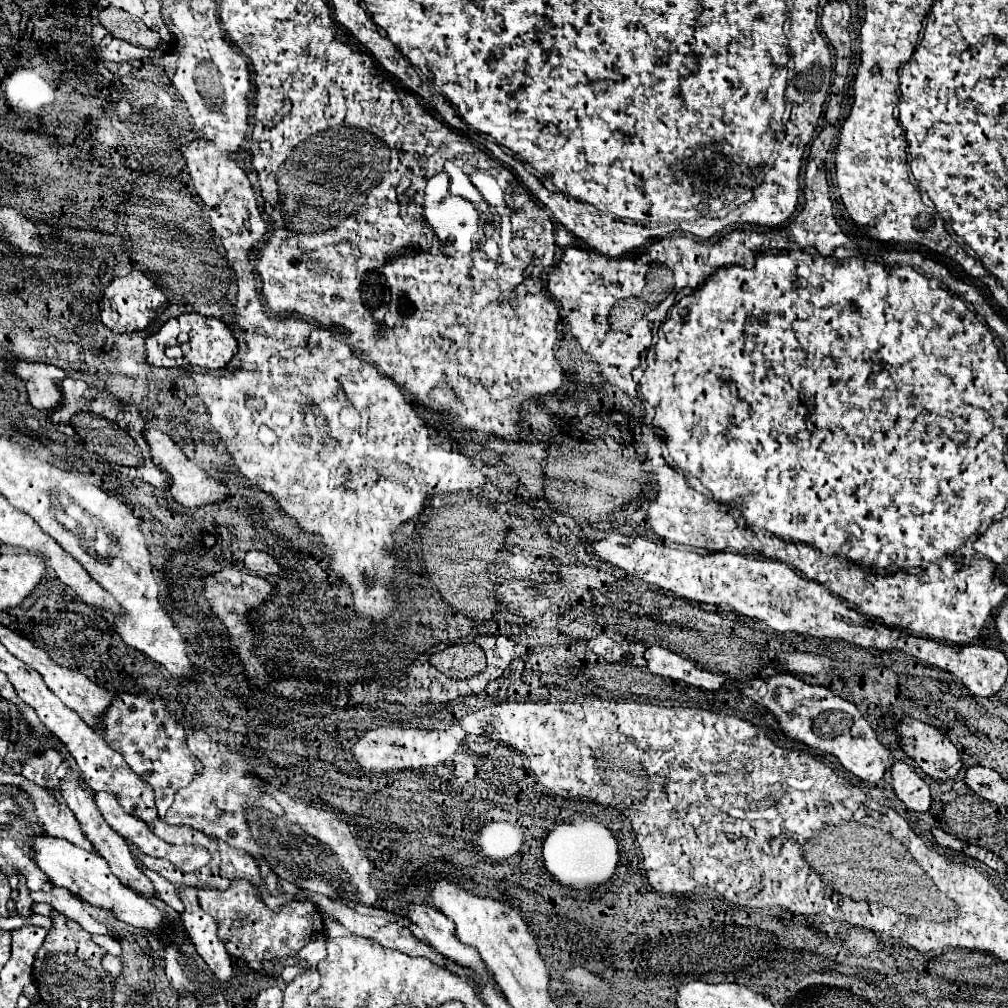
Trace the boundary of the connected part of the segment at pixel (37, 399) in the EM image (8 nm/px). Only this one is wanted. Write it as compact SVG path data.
M6 360L4 368L14 370L14 374L24 380L30 404L40 410L52 410L60 404L60 390L58 384L64 380L64 372L50 364L38 362L24 362L24 360Z

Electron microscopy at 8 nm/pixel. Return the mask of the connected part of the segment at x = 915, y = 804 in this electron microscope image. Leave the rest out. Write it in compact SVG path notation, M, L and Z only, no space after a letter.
M894 762L892 766L892 786L896 796L912 810L926 812L930 808L930 786L906 764Z

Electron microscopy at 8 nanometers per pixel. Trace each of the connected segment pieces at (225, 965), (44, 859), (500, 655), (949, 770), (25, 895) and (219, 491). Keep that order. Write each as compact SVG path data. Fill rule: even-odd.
M178 886L178 896L184 904L182 922L198 950L198 954L206 960L210 970L224 982L232 976L232 960L224 948L224 942L218 938L218 922L210 918L198 902L198 892L202 886Z
M52 836L36 838L32 844L32 850L36 852L36 862L38 862L40 870L44 870L44 874L54 884L70 890L74 896L78 896L94 906L100 906L100 908L114 912L114 916L118 920L122 920L130 926L144 928L158 938L164 936L162 914L152 904L148 904L142 896L138 896L134 890L130 890L128 886L122 886L122 882L110 872L108 862L104 858L100 858L98 854L92 854L84 848L78 848L72 842L66 842L64 838L52 838Z
M482 636L482 638L472 638L472 640L482 646L486 660L488 660L488 666L494 666L494 670L500 668L500 674L514 660L516 642L506 638L506 636Z
M902 718L898 726L902 750L934 780L950 780L962 770L962 756L948 736L930 724Z
M18 874L18 902L16 902L16 912L20 916L32 916L32 906L34 900L30 898L30 890L26 886L26 878L22 874Z
M148 428L148 430L142 432L142 436L144 436L144 440L146 440L148 446L150 446L152 462L154 462L156 466L160 466L162 470L168 472L168 476L170 476L170 494L172 494L174 500L178 500L182 506L194 508L194 506L202 506L202 504L212 504L212 502L224 500L224 498L228 496L228 494L224 494L224 492L228 492L226 486L220 484L220 482L218 482L216 478L212 478L210 474L206 474L206 472L204 472L200 466L196 466L194 462L190 462L190 460L186 458L186 454L180 450L180 446L174 444L174 442L170 440L170 436L166 436L162 430L152 430L152 428Z

